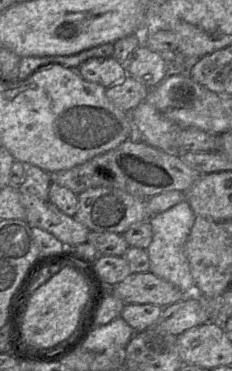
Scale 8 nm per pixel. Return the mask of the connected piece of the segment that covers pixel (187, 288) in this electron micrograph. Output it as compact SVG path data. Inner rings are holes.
M182 201L168 210L151 216L148 220L146 220L150 222L153 232L152 241L146 249L150 261L150 272L175 285L186 296L199 295L196 293L196 286L191 275L189 261L184 252L184 245L194 224L195 218L196 216L189 203L187 201Z

